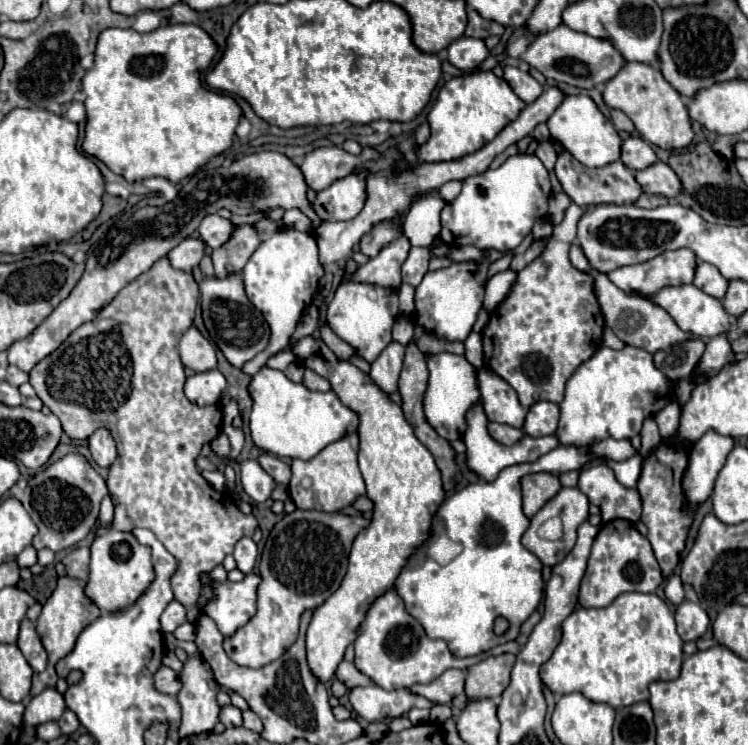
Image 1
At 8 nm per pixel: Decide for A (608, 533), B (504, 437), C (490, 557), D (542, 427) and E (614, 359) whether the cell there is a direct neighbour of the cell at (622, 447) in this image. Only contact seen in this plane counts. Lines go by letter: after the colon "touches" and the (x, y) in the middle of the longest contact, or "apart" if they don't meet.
A: apart
B: apart
C: touches (593, 452)
D: apart
E: touches (612, 437)

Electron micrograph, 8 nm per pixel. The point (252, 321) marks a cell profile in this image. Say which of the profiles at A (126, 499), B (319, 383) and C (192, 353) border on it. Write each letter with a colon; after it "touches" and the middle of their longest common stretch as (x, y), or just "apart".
A: touches (200, 296)
B: apart
C: touches (212, 342)

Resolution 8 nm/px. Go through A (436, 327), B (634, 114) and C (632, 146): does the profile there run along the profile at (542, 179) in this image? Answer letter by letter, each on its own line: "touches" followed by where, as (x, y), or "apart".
A: touches (496, 250)
B: apart
C: apart

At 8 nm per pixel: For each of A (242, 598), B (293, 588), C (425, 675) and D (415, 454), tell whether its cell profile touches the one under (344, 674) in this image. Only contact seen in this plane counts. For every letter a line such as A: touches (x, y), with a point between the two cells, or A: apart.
A: apart
B: apart
C: touches (362, 672)
D: touches (337, 666)

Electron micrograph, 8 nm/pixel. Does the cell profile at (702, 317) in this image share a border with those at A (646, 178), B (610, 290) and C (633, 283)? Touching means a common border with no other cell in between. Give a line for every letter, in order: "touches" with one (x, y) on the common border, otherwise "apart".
A: apart
B: touches (669, 315)
C: touches (668, 285)

